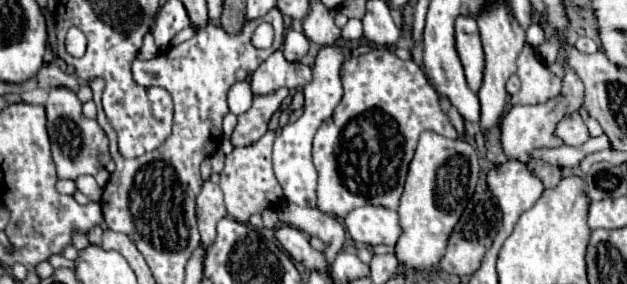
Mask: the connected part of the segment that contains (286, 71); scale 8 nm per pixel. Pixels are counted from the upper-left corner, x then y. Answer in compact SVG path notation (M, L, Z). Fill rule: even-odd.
M275 51L259 69L251 75L253 95L271 95L277 89L305 87L313 79L311 67L301 63L289 63L281 51Z

